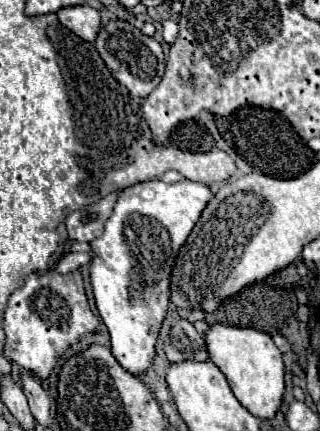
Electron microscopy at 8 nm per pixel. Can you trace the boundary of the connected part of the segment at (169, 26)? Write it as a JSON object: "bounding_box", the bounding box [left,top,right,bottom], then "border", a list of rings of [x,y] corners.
{"bounding_box":[163,20,179,46],"border":[[[165,20],[165,22],[163,22],[163,40],[171,46],[171,44],[177,40],[177,34],[179,34],[177,22],[173,22],[173,20]]]}

